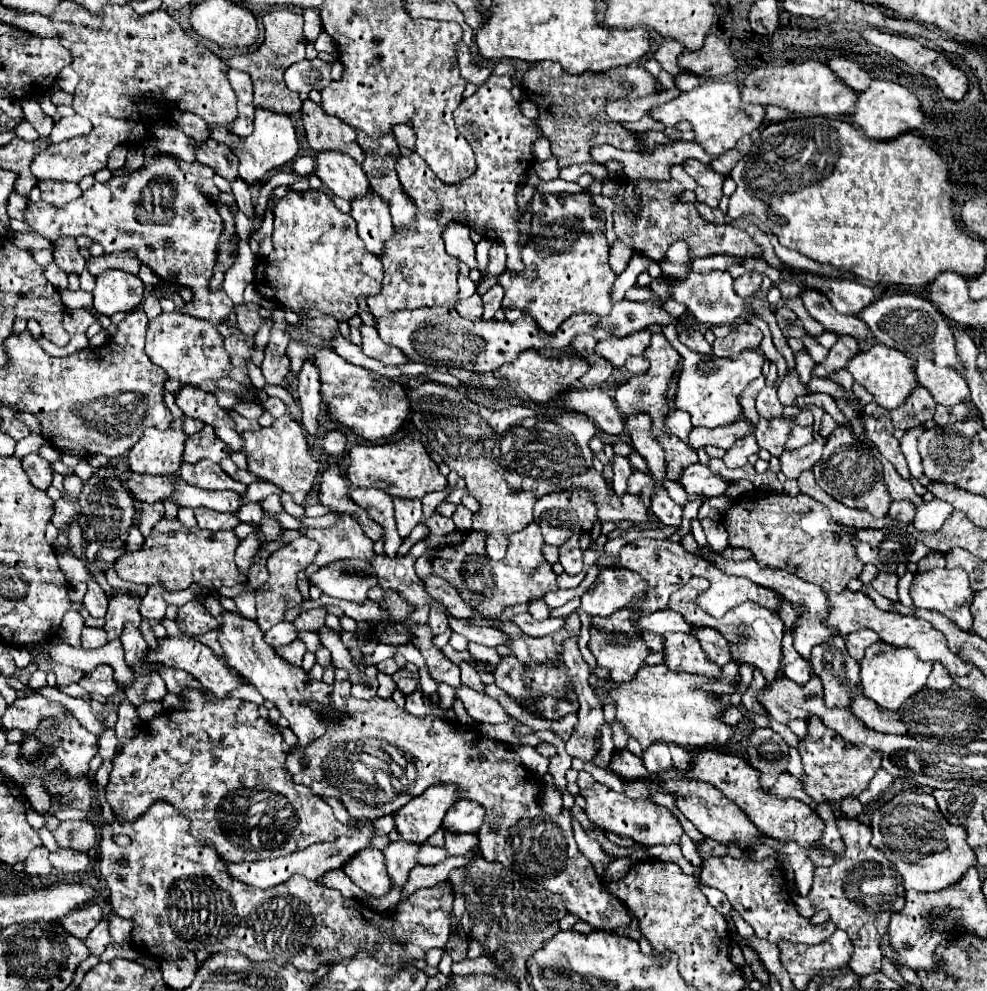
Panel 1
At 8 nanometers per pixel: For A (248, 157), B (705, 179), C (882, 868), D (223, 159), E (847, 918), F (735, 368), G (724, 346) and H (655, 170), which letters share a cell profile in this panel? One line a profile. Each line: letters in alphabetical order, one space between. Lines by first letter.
A
B
C E
D
F
G
H

